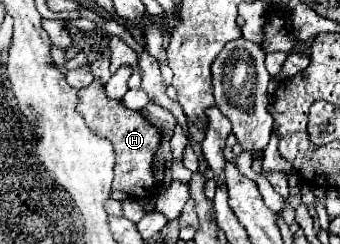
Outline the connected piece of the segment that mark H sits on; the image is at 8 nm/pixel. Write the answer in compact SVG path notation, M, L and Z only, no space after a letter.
M92 83L90 87L82 89L78 93L78 113L84 117L86 125L98 135L108 139L114 145L114 153L116 153L116 167L114 167L114 181L112 181L112 189L124 191L128 195L132 195L134 199L146 199L150 197L156 179L154 179L154 155L158 151L162 133L142 117L140 111L132 111L126 109L122 105L122 101L112 101L106 97L106 91L100 83Z

